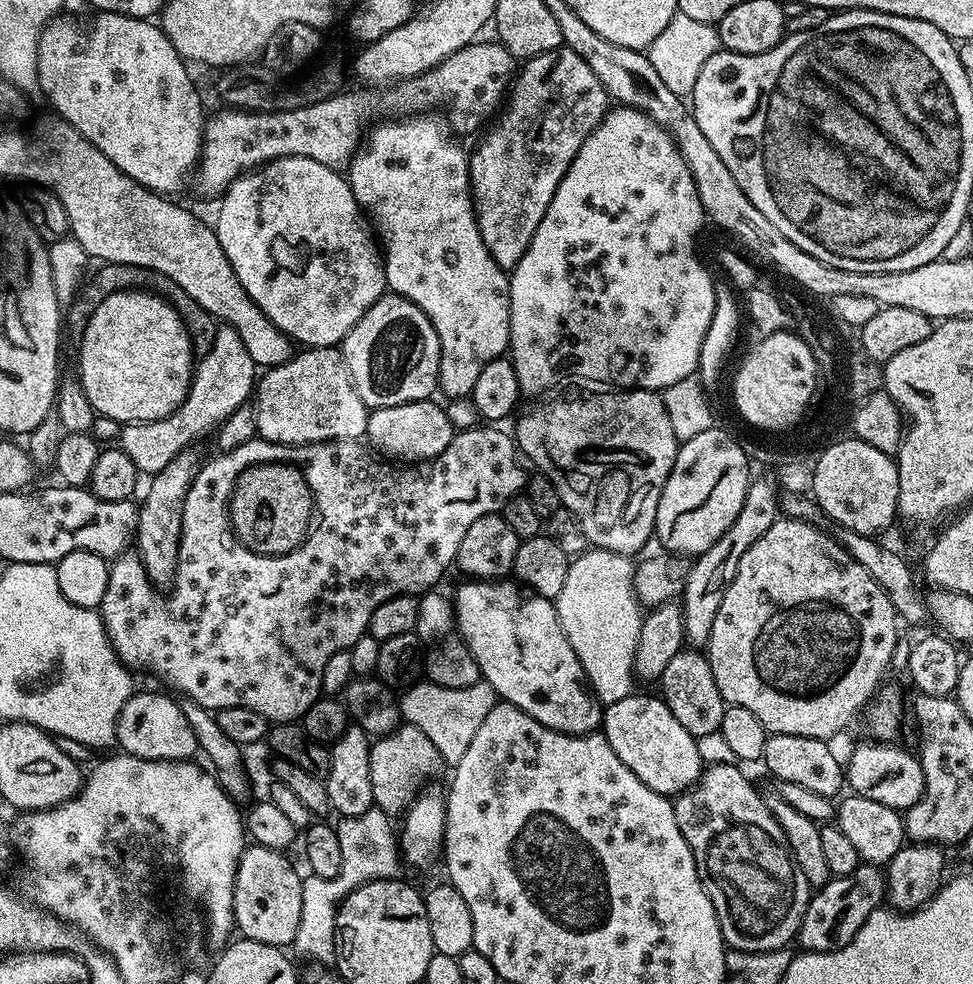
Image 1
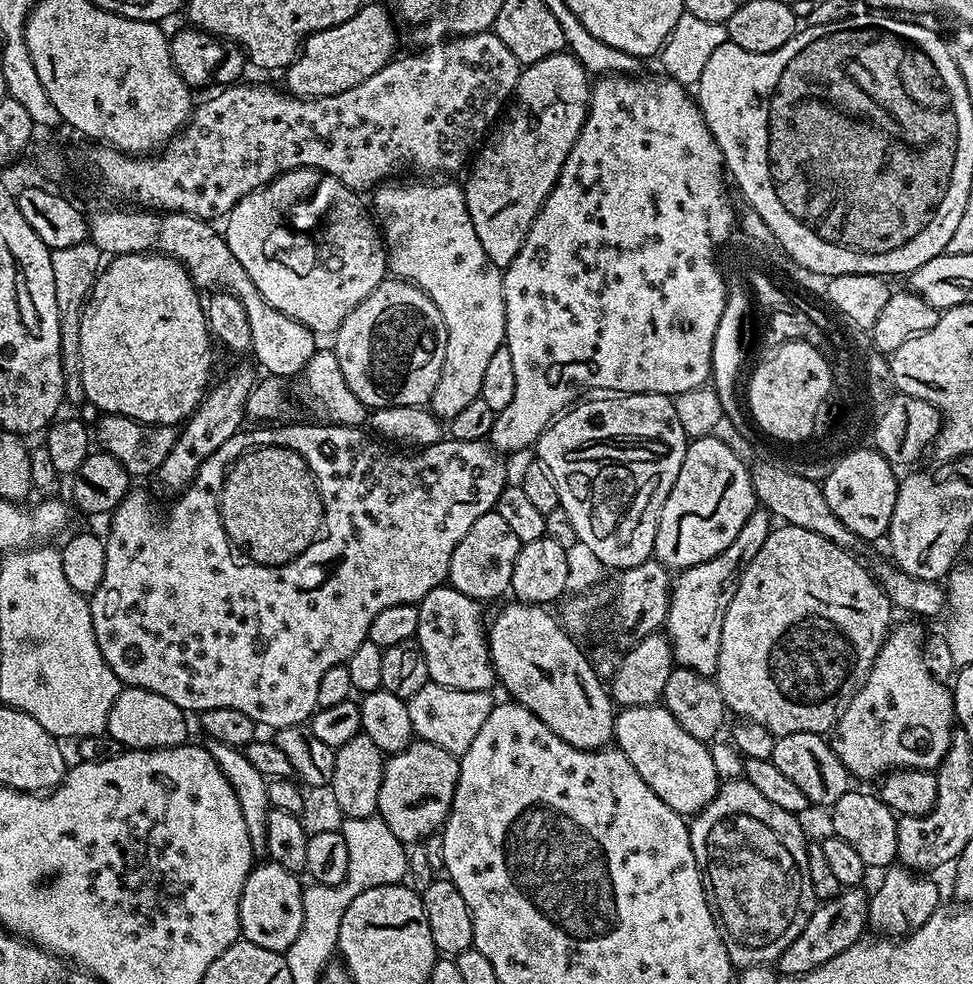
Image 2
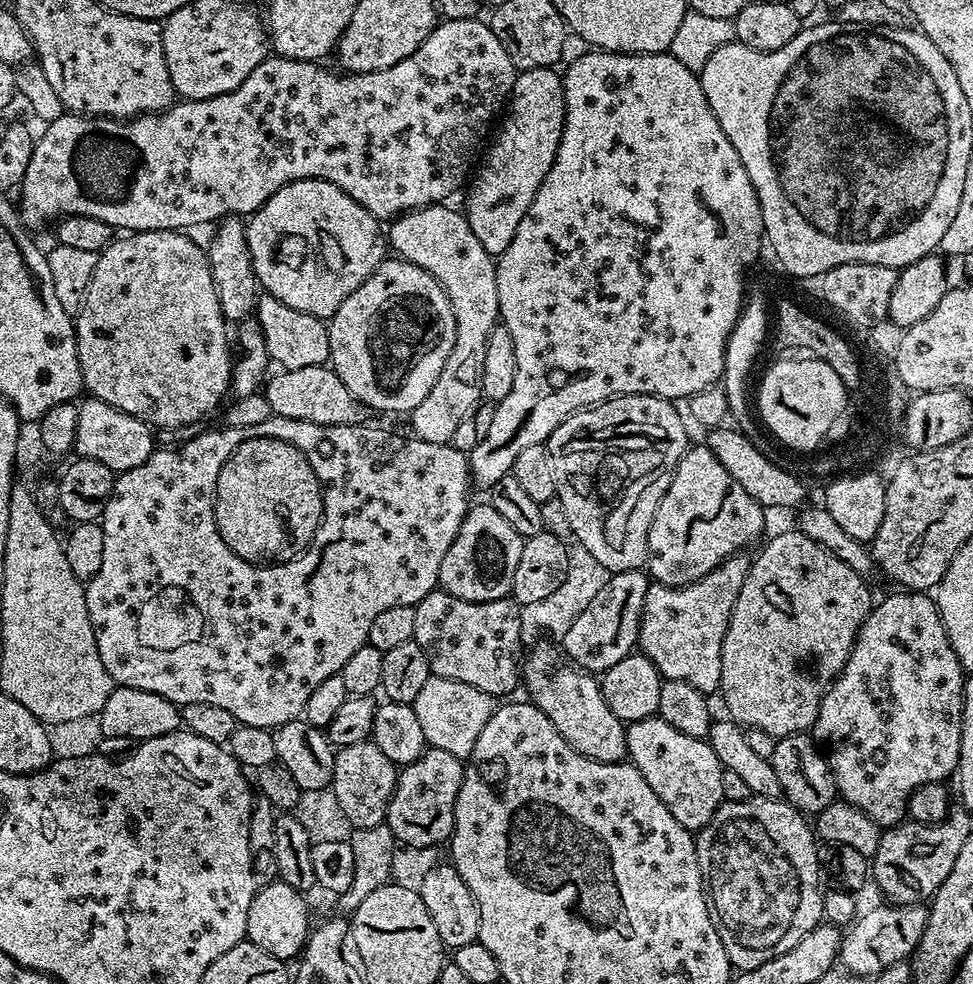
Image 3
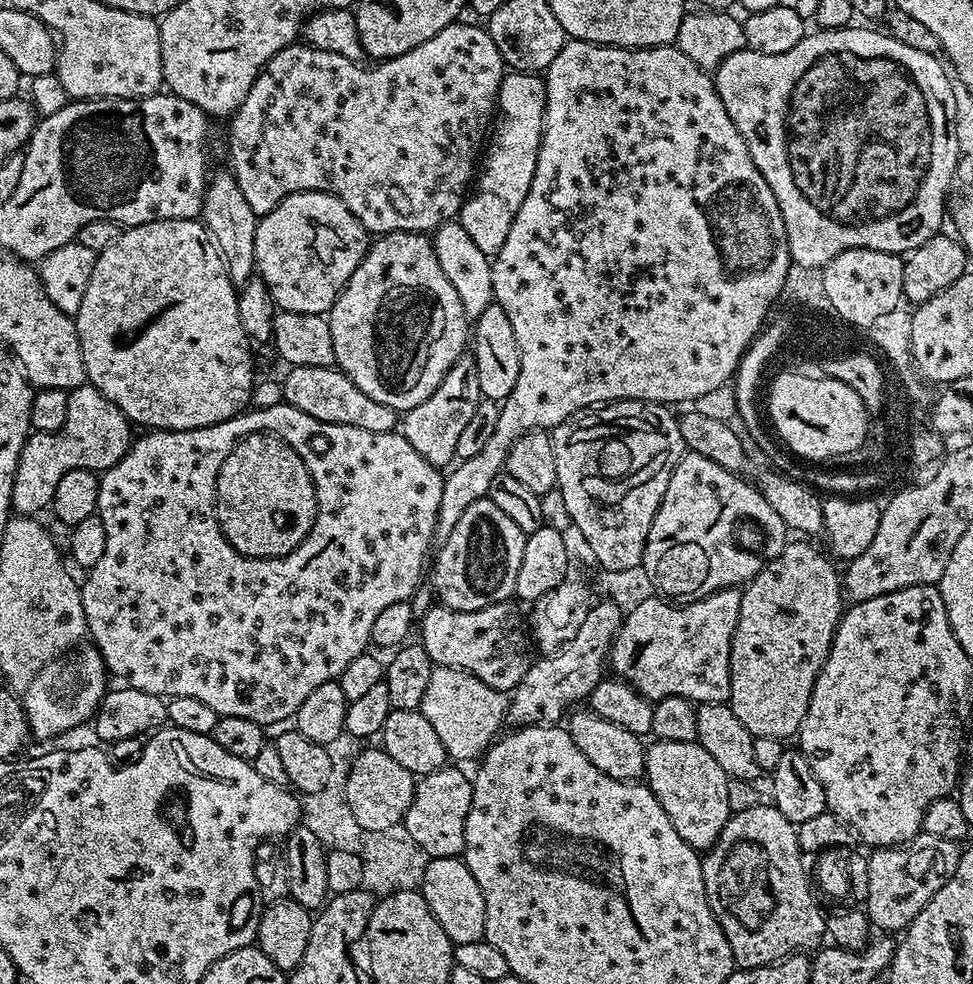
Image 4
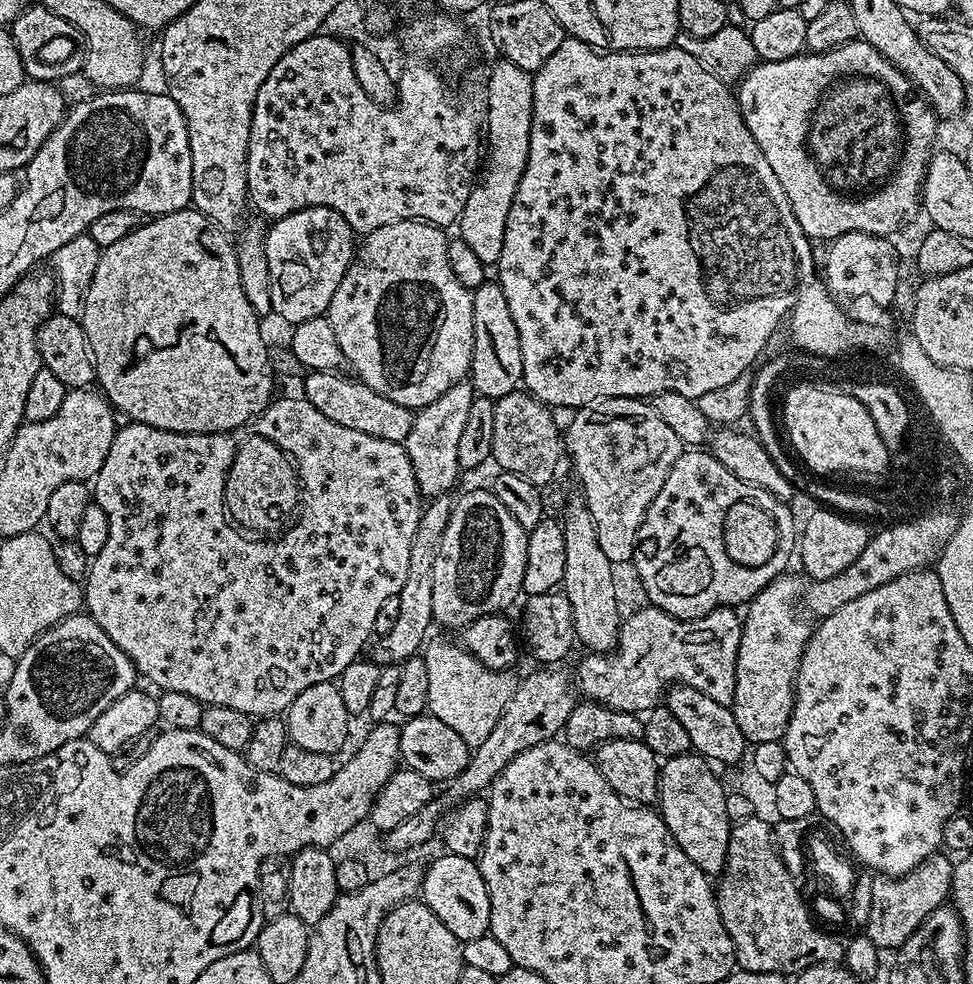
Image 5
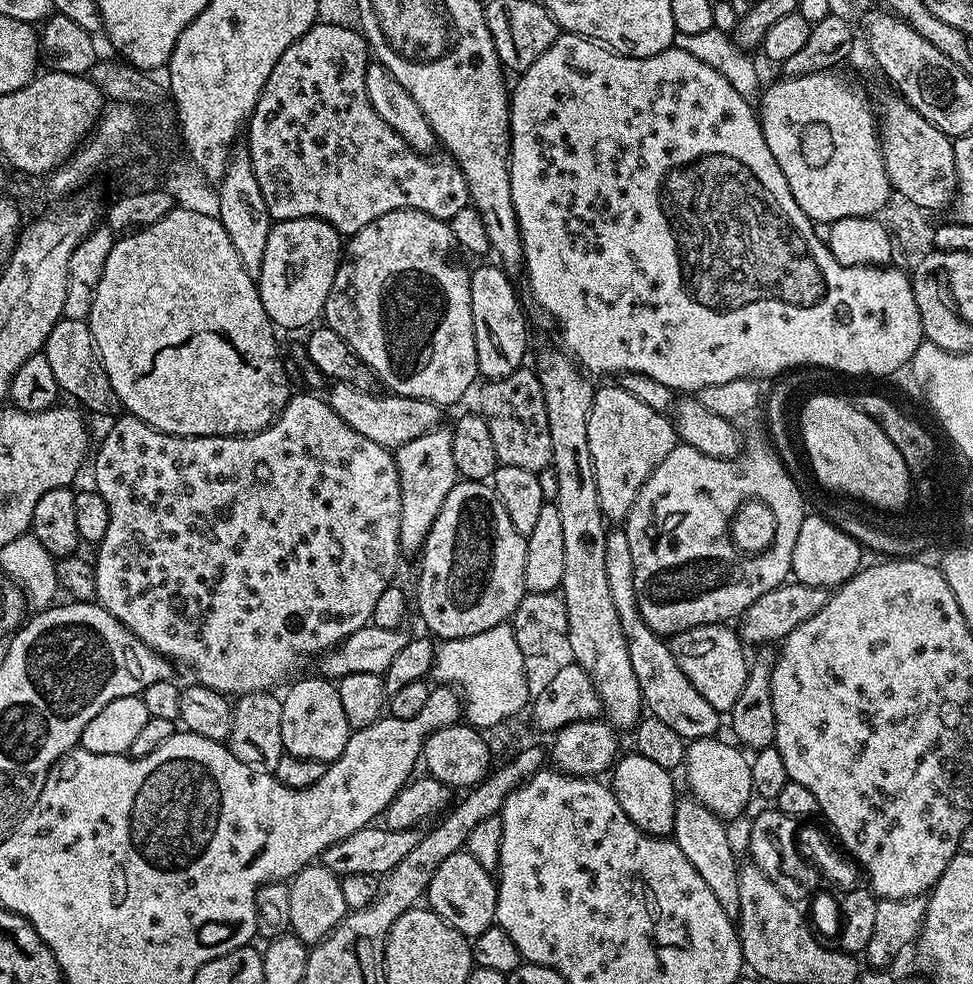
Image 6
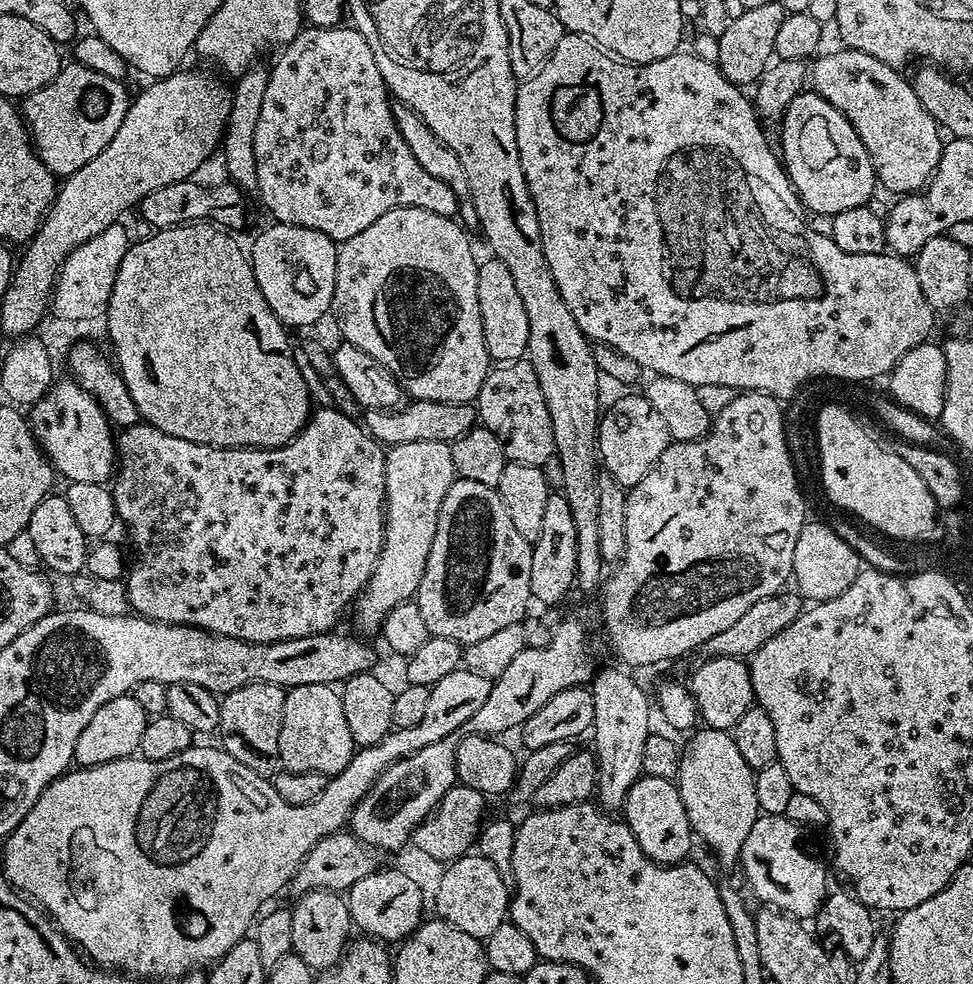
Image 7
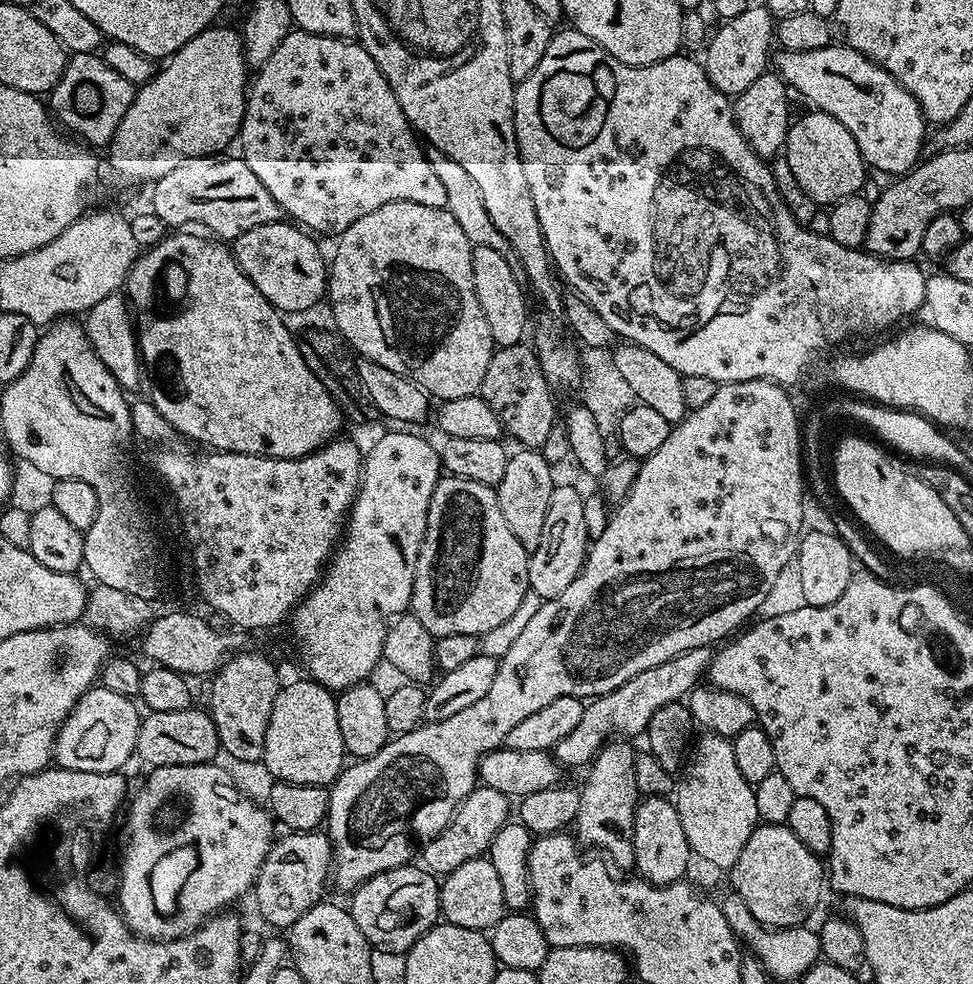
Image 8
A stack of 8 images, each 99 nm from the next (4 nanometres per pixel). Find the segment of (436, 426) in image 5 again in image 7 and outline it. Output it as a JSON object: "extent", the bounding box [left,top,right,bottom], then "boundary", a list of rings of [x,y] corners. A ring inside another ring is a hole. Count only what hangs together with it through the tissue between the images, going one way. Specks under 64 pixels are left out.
{"extent":[350,442,457,638],"boundary":[[[402,442],[393,444],[384,454],[384,541],[372,576],[356,595],[350,608],[350,617],[356,623],[355,631],[372,638],[381,631],[384,618],[394,606],[411,601],[422,582],[426,570],[426,558],[430,558],[430,546],[434,542],[434,530],[438,530],[438,514],[442,510],[442,498],[457,479],[452,461],[452,450],[442,442]]]}

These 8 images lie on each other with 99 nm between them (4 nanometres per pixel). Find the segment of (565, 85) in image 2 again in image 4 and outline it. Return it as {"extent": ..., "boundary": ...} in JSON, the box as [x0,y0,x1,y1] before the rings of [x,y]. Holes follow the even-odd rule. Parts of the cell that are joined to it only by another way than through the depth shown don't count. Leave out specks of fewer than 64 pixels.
{"extent":[458,71,546,258],"boundary":[[[509,71],[502,78],[496,106],[498,115],[482,156],[482,167],[475,177],[470,195],[460,207],[458,217],[458,223],[466,230],[466,234],[470,234],[474,246],[478,246],[478,250],[490,258],[495,258],[502,250],[502,242],[506,242],[506,234],[510,234],[514,214],[518,214],[526,198],[526,190],[530,190],[530,182],[534,182],[534,166],[538,162],[546,114],[543,75]]]}

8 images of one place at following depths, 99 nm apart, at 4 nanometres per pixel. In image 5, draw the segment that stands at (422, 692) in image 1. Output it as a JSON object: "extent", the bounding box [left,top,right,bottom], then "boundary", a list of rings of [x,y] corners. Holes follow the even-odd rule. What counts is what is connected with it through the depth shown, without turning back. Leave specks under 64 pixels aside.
{"extent":[422,639,517,746],"boundary":[[[429,639],[422,655],[426,662],[426,682],[430,686],[427,711],[451,726],[469,746],[486,742],[516,690],[517,677],[512,677],[508,670],[487,668],[459,643],[451,644],[448,640]]]}

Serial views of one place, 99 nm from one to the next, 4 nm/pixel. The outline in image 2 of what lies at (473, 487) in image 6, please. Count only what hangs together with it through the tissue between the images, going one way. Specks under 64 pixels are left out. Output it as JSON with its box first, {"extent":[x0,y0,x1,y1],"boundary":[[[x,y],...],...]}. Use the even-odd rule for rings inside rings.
{"extent":[447,510,520,602],"boundary":[[[494,510],[482,514],[478,522],[466,530],[466,538],[458,542],[450,558],[447,583],[462,594],[481,602],[498,599],[512,587],[514,562],[520,553],[520,546],[520,540],[514,538],[514,533],[510,531],[510,526],[506,526],[502,514]]]}

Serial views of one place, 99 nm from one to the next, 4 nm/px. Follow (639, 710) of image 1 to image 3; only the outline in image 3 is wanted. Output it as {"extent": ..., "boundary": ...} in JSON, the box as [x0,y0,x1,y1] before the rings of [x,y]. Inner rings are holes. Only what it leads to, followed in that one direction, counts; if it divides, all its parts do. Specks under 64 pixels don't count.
{"extent":[626,718,726,834],"boundary":[[[659,718],[639,720],[627,725],[626,731],[627,759],[639,770],[642,778],[650,782],[650,790],[658,794],[662,806],[666,806],[680,825],[693,834],[707,826],[726,799],[726,773],[707,739],[690,738],[690,734],[674,730],[674,726]]]}

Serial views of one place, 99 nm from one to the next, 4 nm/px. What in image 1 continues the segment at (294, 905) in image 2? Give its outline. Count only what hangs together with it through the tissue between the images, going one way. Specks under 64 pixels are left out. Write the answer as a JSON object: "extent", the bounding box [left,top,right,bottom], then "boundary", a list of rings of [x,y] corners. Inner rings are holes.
{"extent":[232,846,304,949],"boundary":[[[259,846],[245,847],[244,853],[240,855],[232,910],[234,924],[241,937],[273,944],[281,949],[291,945],[298,930],[298,922],[302,918],[304,880],[292,869],[288,858],[283,852]]]}

